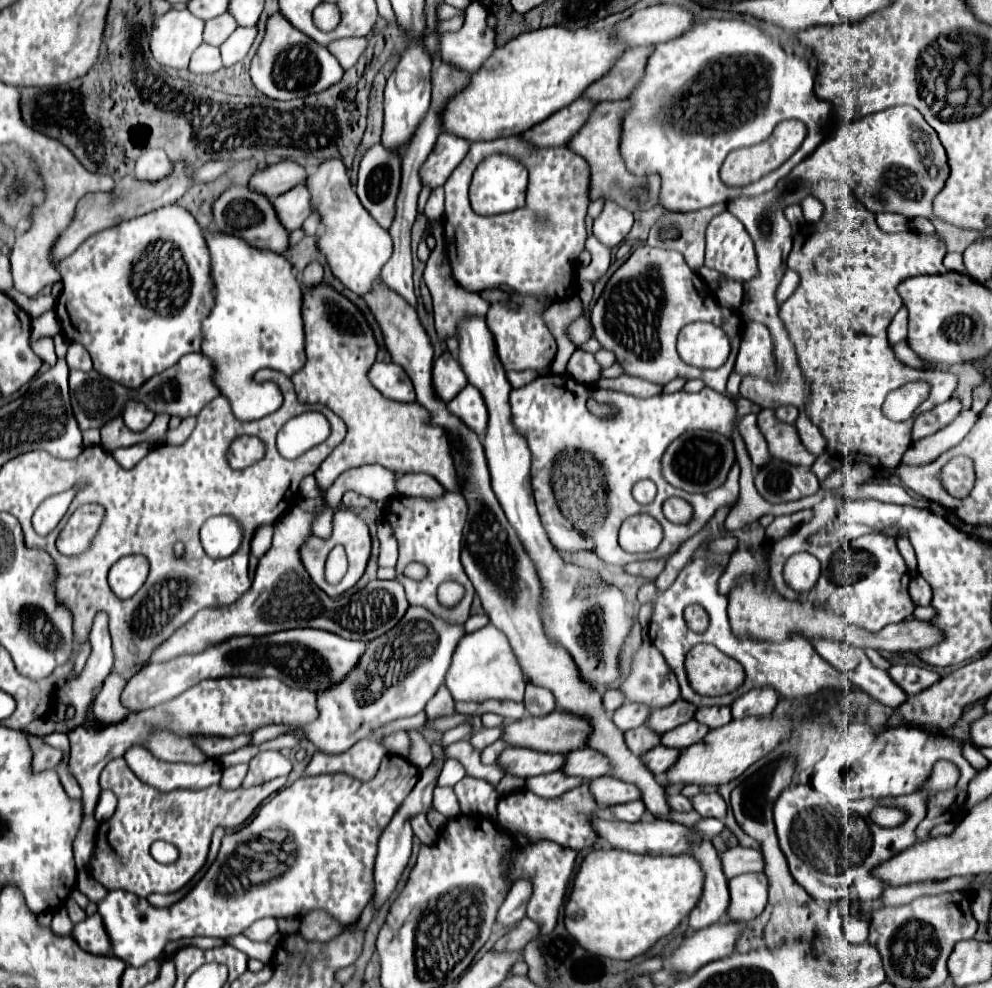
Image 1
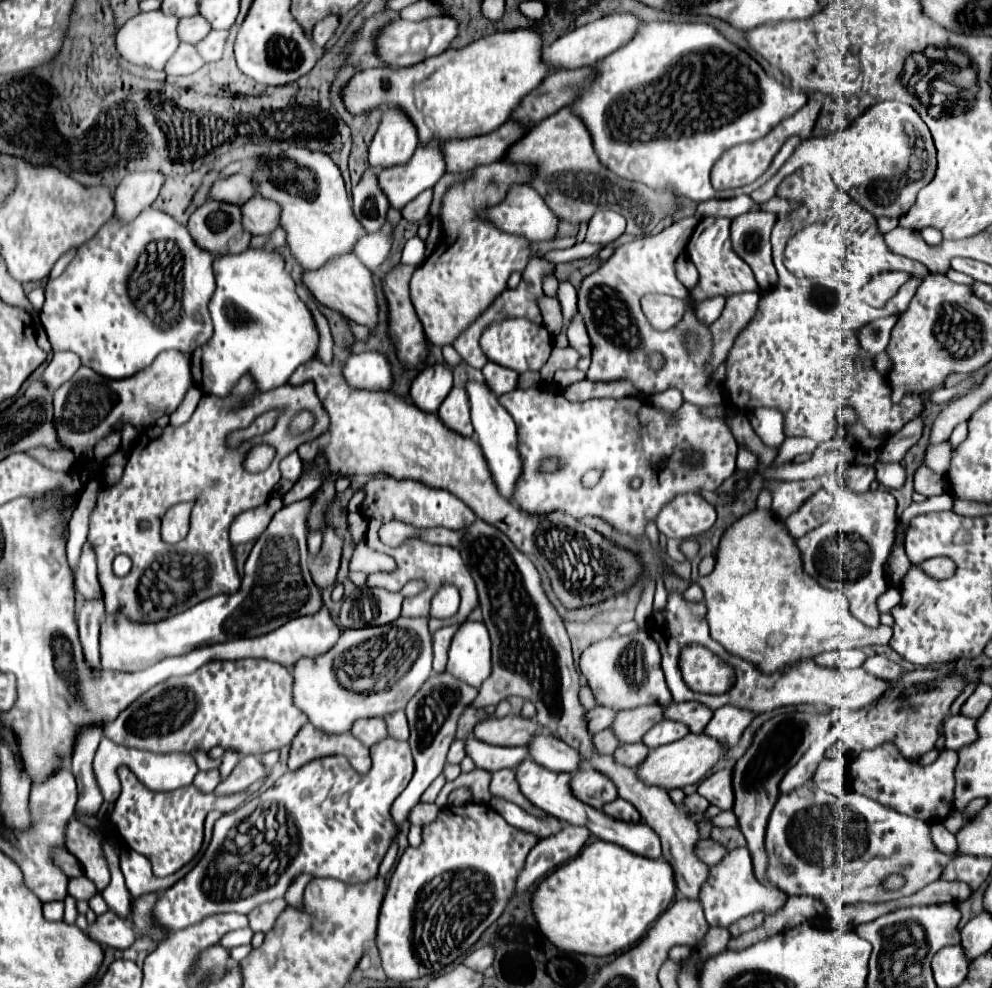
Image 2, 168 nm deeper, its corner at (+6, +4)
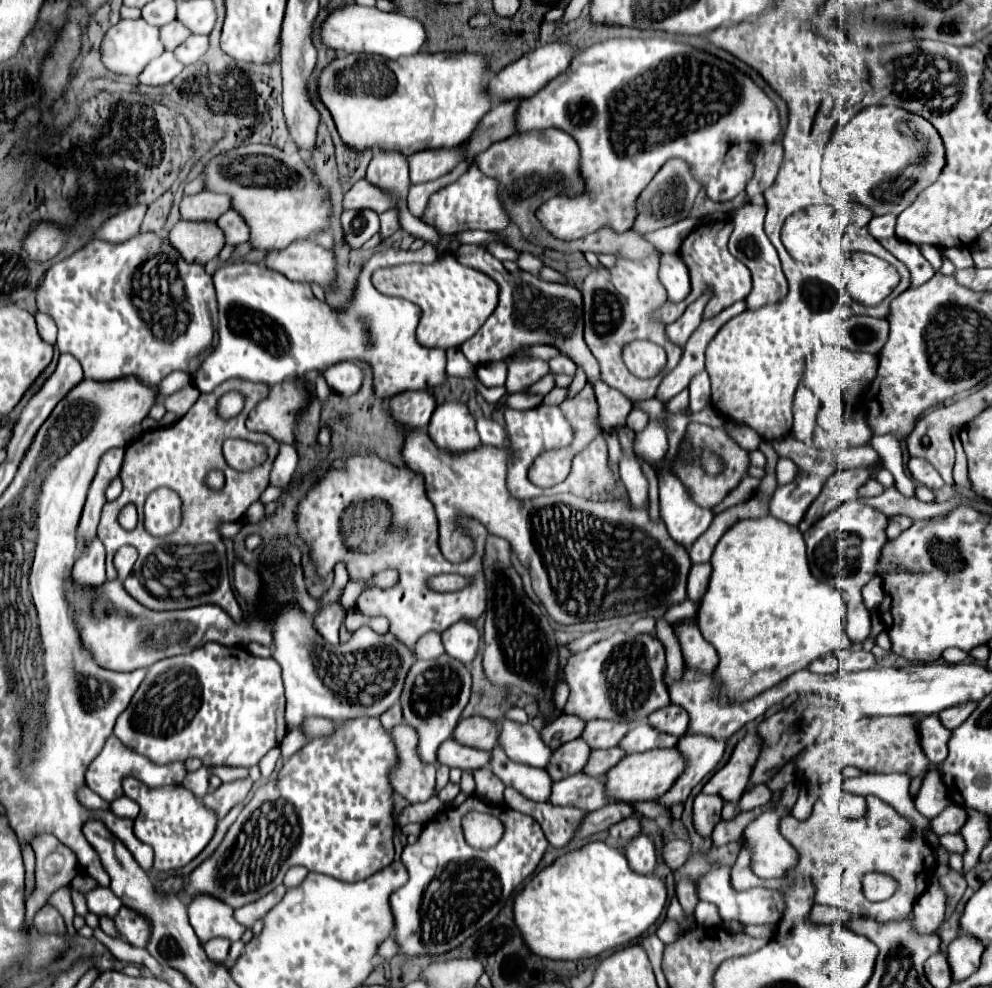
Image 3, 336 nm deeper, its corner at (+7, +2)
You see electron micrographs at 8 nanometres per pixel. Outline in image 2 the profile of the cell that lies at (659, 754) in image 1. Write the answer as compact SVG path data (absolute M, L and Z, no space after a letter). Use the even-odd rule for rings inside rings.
M623 743L623 745L613 753L615 761L619 761L619 763L623 763L623 765L629 765L629 767L633 767L633 769L637 769L637 767L645 761L647 755L649 755L649 747L643 745L643 743L631 743L631 745Z

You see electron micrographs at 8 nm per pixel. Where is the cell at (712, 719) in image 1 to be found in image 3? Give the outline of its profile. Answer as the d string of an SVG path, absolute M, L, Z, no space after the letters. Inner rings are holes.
M670 703L668 707L658 709L650 715L652 727L656 727L658 731L668 731L668 735L676 735L676 737L684 735L684 731L688 729L688 721L690 721L690 717L688 717L686 709L680 705L674 705L674 703Z

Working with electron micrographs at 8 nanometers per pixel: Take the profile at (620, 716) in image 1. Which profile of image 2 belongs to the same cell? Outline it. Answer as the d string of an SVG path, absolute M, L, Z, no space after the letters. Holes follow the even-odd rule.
M595 707L587 713L587 723L589 723L589 731L597 733L597 731L603 731L603 729L609 729L611 721L613 721L613 715L617 715L615 709L609 709L609 707Z

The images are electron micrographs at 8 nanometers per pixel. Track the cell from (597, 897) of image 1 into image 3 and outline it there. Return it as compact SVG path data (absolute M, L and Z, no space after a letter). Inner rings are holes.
M596 841L560 855L552 865L536 873L514 897L512 915L516 919L516 929L524 935L524 943L528 943L532 955L552 961L578 961L596 957L608 949L624 947L638 939L660 917L664 903L666 887L658 877L634 873L618 849Z

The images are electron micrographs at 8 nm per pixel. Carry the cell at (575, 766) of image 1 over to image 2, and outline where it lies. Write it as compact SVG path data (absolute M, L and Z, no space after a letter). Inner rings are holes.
M539 733L529 745L529 753L533 761L559 773L575 773L581 765L581 753L549 733Z

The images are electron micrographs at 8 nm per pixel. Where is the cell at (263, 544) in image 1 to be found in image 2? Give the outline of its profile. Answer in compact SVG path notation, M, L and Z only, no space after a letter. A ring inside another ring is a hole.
M273 495L265 505L237 515L233 519L233 525L231 525L231 543L233 545L243 545L243 543L249 543L249 541L257 539L267 529L269 521L273 519L273 515L281 507L283 507L281 497Z

